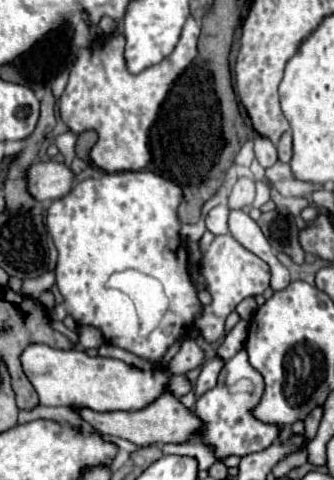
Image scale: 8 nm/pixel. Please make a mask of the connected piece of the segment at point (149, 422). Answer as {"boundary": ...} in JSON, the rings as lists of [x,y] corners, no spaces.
{"boundary":[[[171,394],[159,396],[147,410],[139,412],[95,412],[87,408],[75,408],[79,416],[93,426],[95,432],[119,436],[129,442],[135,442],[139,446],[151,446],[151,444],[167,444],[167,442],[189,442],[195,434],[195,430],[201,426],[199,418],[191,410],[187,410],[177,398],[171,398]]]}

